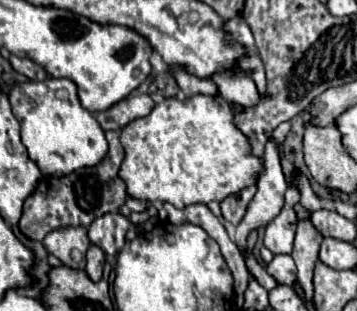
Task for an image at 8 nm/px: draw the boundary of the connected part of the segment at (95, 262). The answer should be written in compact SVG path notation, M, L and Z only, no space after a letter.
M90 246L88 252L85 254L85 272L90 276L90 280L98 282L102 278L102 270L104 270L104 264L106 264L106 256L104 252L98 248L98 246Z

